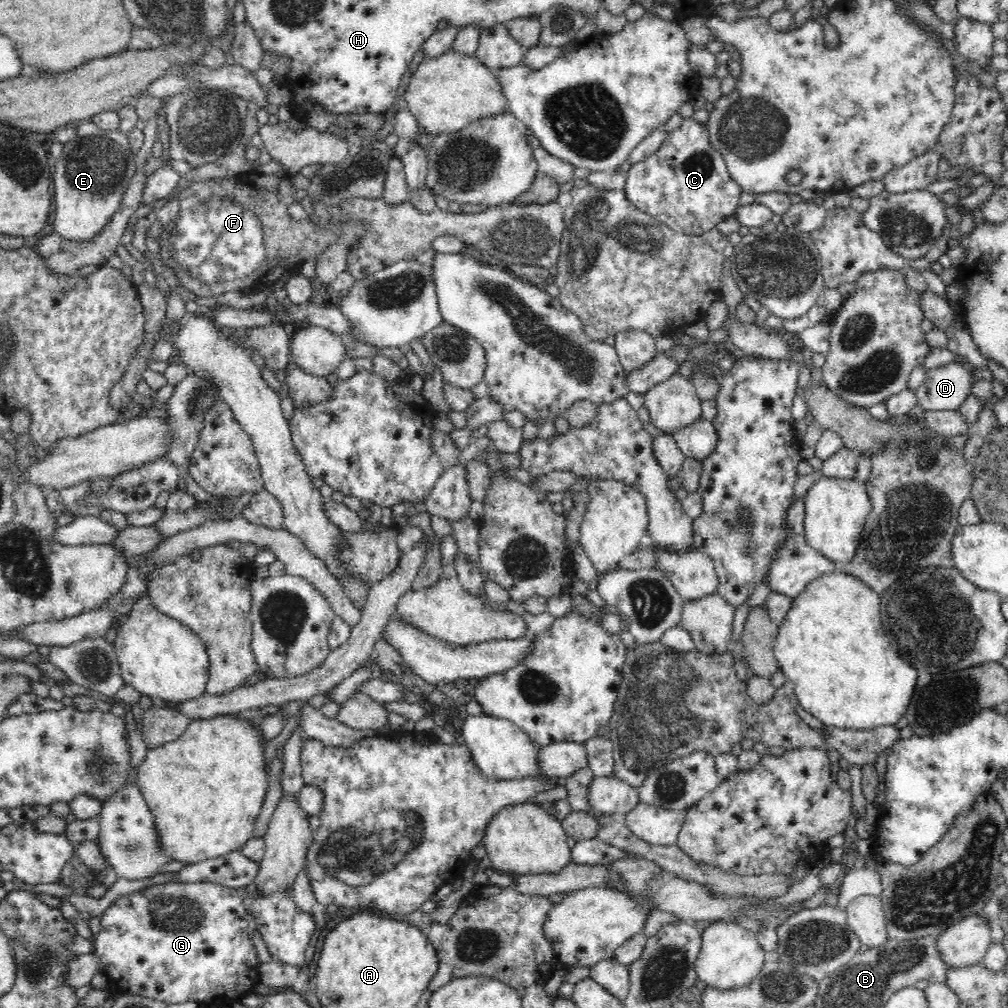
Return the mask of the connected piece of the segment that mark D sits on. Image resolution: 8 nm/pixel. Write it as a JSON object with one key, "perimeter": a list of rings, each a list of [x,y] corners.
{"perimeter":[[[960,363],[932,368],[915,390],[917,404],[926,411],[957,411],[971,394],[972,382],[969,368]]]}

